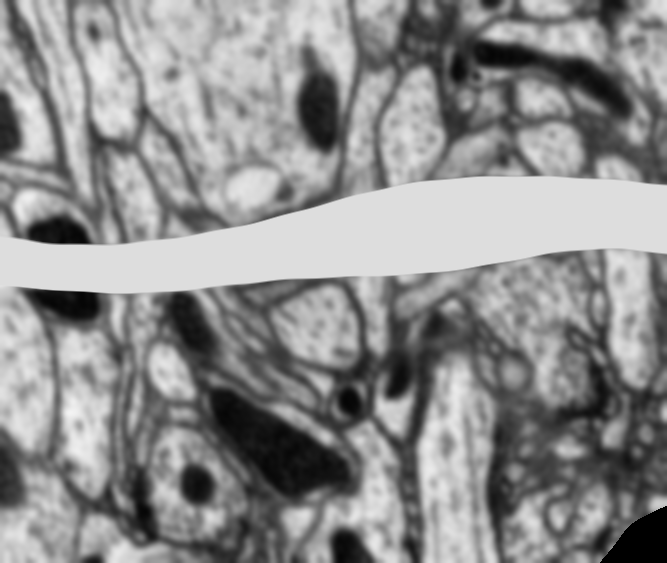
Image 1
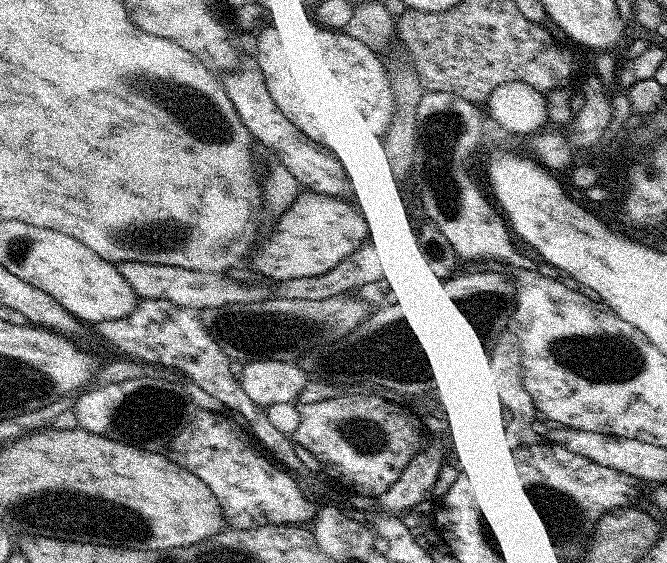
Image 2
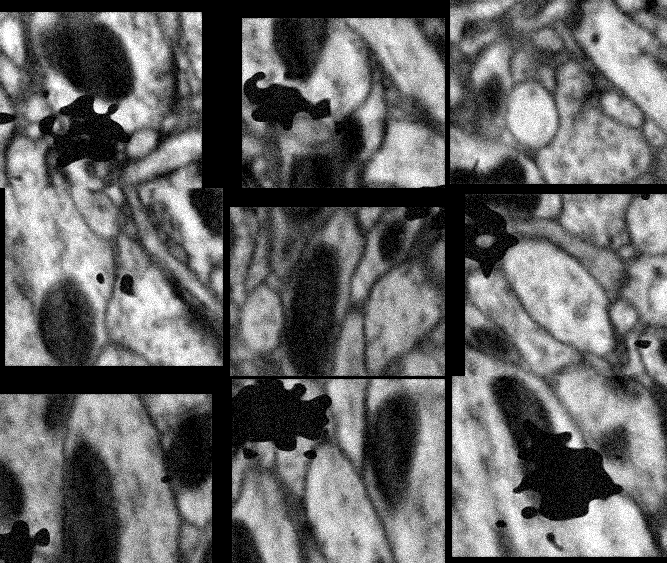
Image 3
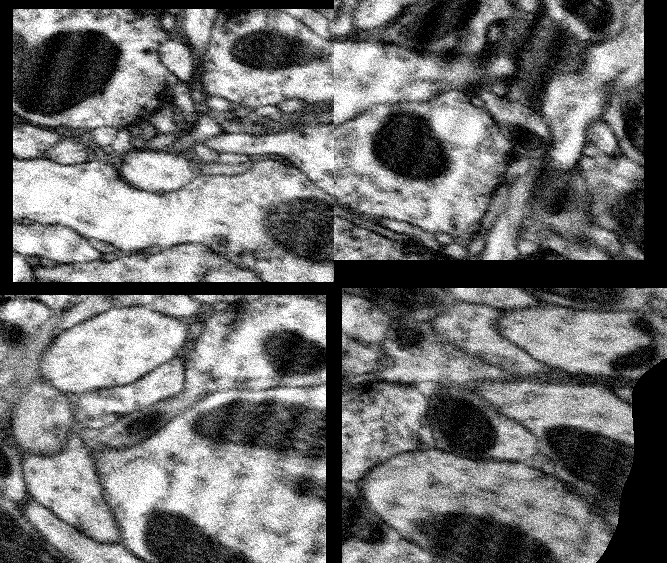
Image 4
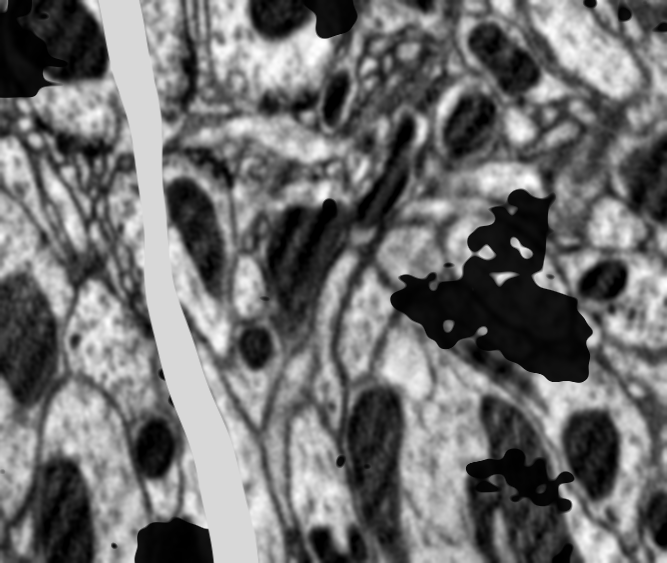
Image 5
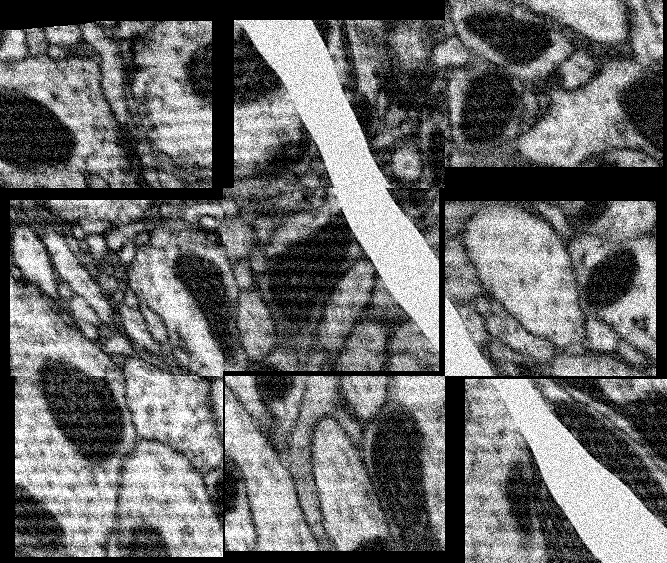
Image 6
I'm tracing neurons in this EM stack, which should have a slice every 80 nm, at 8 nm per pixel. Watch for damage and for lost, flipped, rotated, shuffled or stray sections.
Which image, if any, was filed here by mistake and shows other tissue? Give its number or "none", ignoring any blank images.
none

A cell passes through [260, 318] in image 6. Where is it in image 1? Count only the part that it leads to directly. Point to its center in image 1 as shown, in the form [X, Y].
[170, 374]

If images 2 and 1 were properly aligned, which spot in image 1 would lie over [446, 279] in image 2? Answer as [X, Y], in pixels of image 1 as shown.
[334, 425]

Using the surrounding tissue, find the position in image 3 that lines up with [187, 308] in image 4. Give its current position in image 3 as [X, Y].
[625, 340]

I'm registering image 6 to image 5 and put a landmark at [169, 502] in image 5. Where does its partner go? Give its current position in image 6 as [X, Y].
[243, 532]

